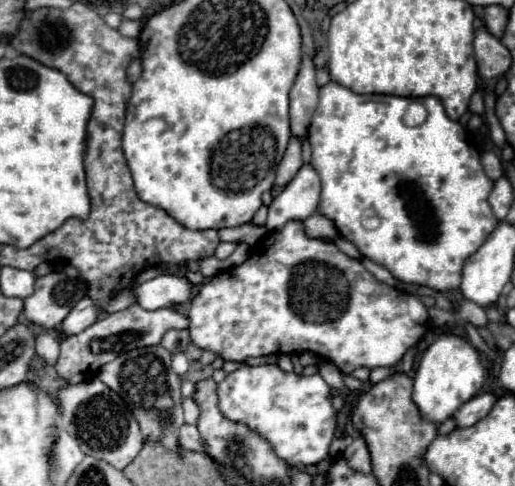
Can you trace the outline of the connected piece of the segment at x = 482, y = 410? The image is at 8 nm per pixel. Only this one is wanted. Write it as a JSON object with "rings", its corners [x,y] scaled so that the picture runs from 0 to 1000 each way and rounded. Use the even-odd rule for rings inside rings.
{"rings":[[[930,811],[930,815],[915,819],[911,827],[903,827],[880,856],[880,864],[887,868],[887,881],[918,877],[934,860],[942,860],[942,852],[950,852],[950,844],[957,840],[961,823],[965,819],[957,811]]]}

